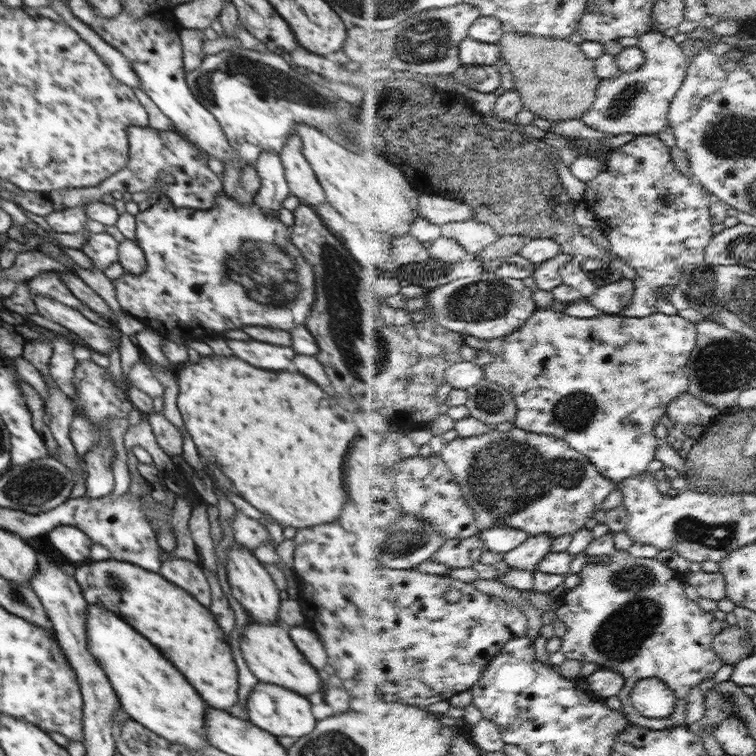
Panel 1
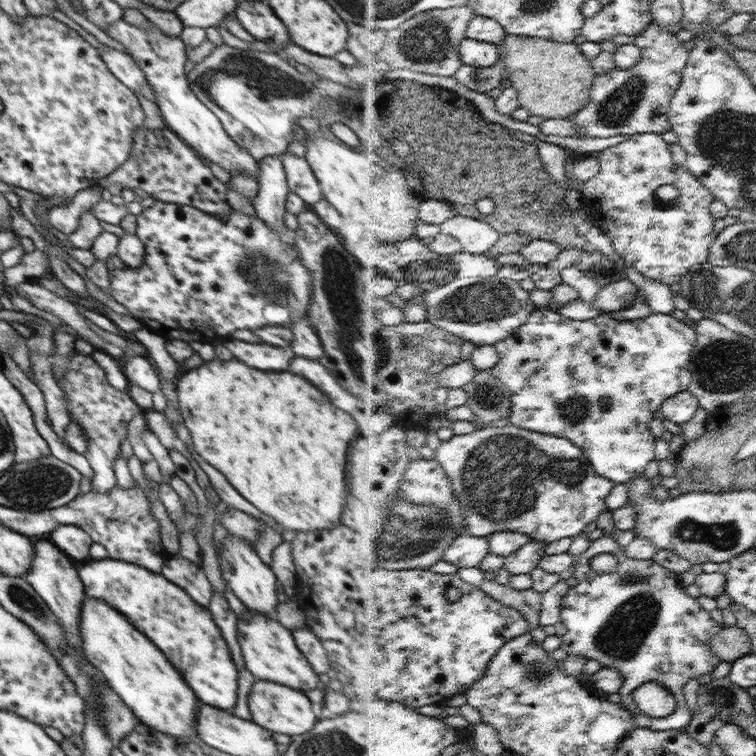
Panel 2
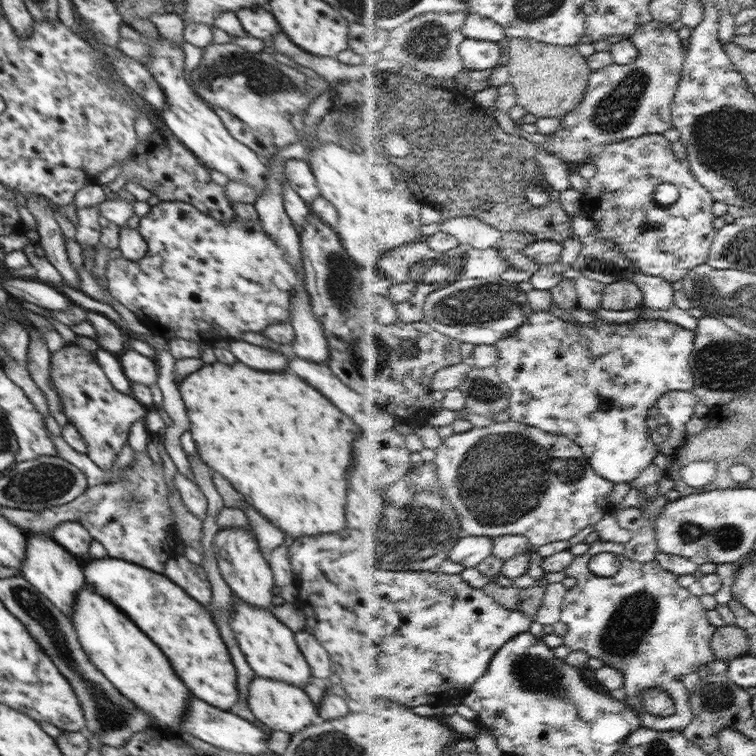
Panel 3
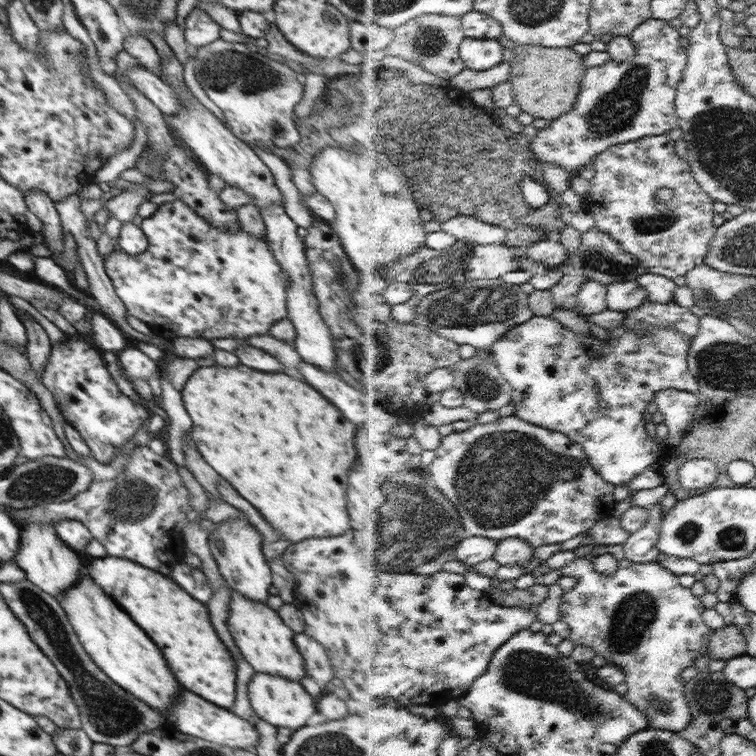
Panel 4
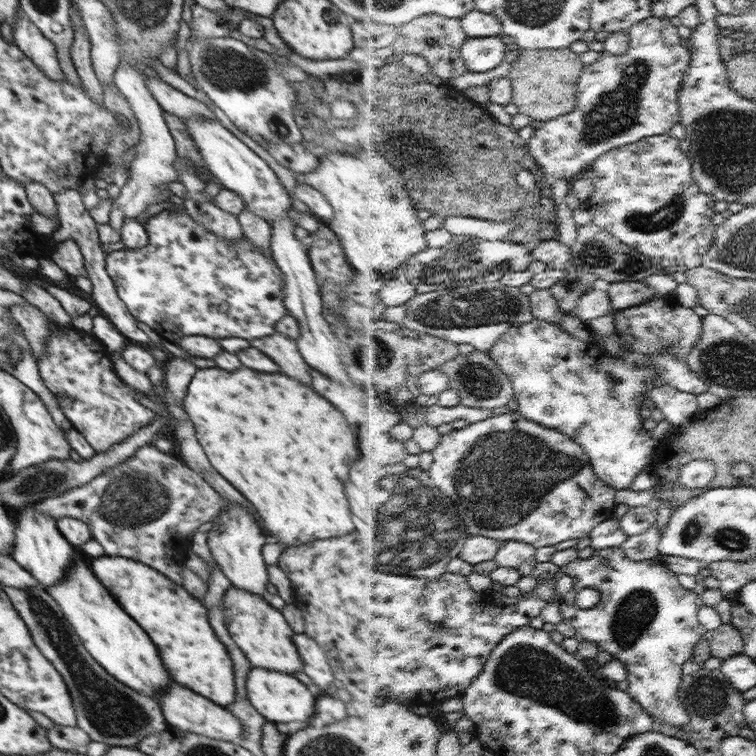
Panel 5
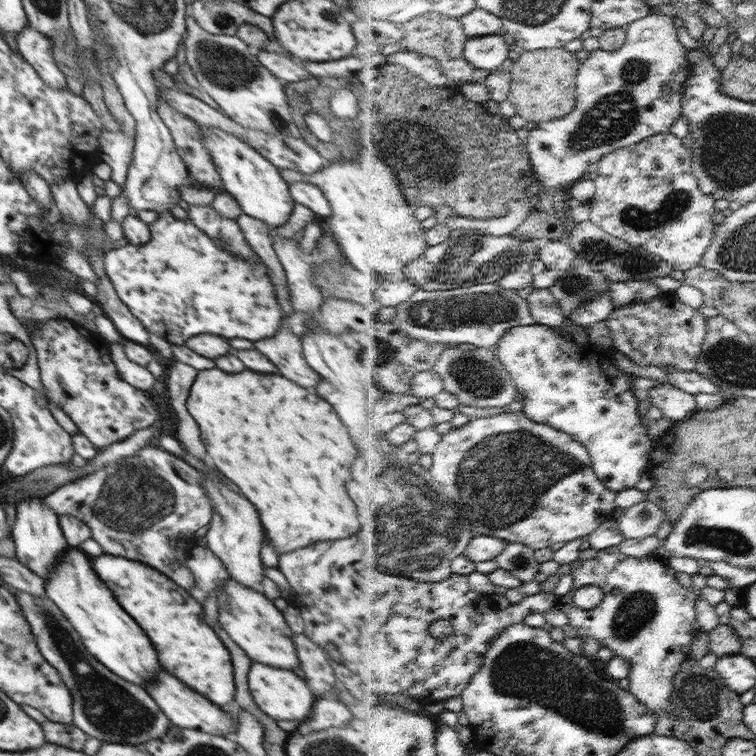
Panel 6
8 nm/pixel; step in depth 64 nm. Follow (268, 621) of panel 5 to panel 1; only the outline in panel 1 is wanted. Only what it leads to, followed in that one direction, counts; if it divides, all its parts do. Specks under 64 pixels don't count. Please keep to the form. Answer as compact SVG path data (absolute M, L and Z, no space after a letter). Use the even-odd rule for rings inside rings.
M248 621L243 630L244 632L240 636L242 656L248 664L248 668L252 670L252 674L260 682L276 684L276 686L288 688L305 697L320 690L323 681L318 675L318 670L306 660L306 657L291 640L286 626L282 623L258 624L258 622Z

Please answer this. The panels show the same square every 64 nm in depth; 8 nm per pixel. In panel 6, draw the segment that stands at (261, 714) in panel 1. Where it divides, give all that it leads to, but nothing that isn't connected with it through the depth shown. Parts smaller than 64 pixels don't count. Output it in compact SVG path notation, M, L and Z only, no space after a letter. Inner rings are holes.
M252 662L248 674L248 686L256 706L274 720L306 720L314 706L314 694L307 682L292 670L274 668Z

